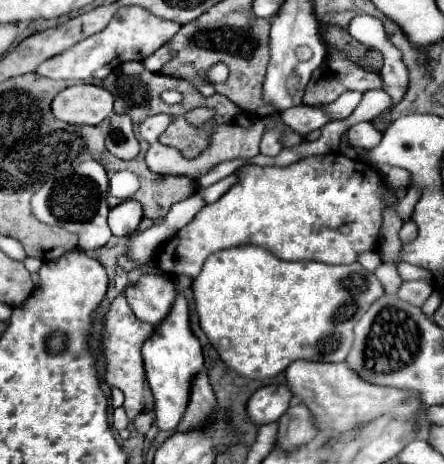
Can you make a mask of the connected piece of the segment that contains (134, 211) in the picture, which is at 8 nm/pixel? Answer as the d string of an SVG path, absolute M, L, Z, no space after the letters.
M126 199L122 201L120 205L112 207L110 209L110 215L108 215L108 225L112 229L114 235L130 235L132 231L138 229L138 223L142 219L142 207L138 201L134 199Z

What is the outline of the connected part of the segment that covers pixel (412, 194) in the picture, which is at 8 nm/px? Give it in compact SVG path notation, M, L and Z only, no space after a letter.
M408 187L406 195L396 203L396 213L402 217L402 221L408 221L410 219L412 209L418 203L420 197L422 197L422 189L420 187Z

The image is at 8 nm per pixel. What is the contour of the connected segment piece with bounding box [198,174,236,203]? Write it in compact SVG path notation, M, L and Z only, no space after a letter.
M232 174L222 179L222 181L218 181L218 183L210 185L210 187L198 189L198 193L200 193L200 197L202 197L206 203L212 203L212 201L220 199L220 197L226 193L226 189L228 189L228 187L231 187L235 182L236 175Z

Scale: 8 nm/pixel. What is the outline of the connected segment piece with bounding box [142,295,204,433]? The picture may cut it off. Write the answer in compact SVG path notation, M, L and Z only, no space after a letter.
M182 295L176 299L176 307L172 307L168 319L160 327L156 327L156 335L142 347L142 357L146 363L148 383L156 401L156 425L160 431L176 431L178 423L184 417L188 407L188 395L192 393L192 381L202 371L202 349L200 341L192 335L188 325L188 305Z

